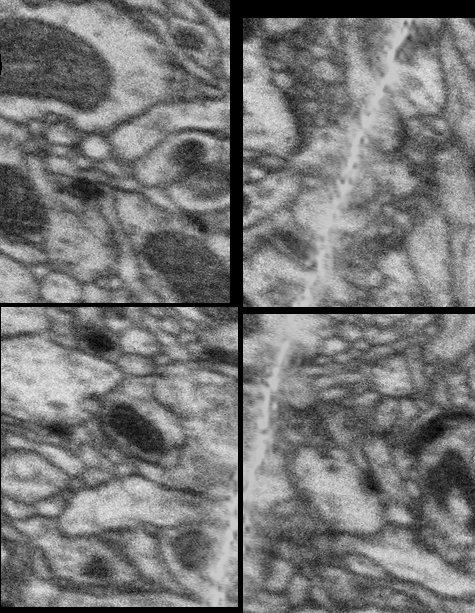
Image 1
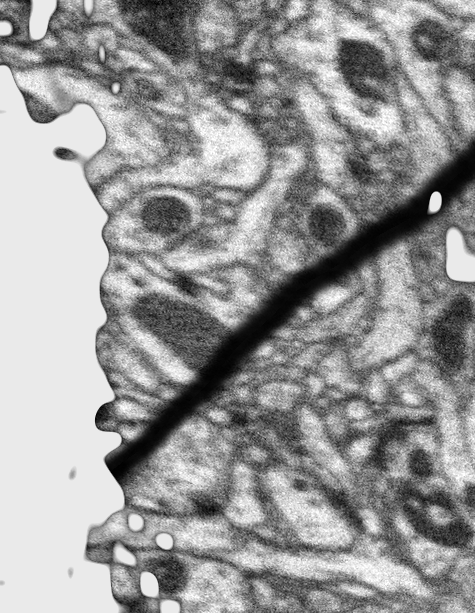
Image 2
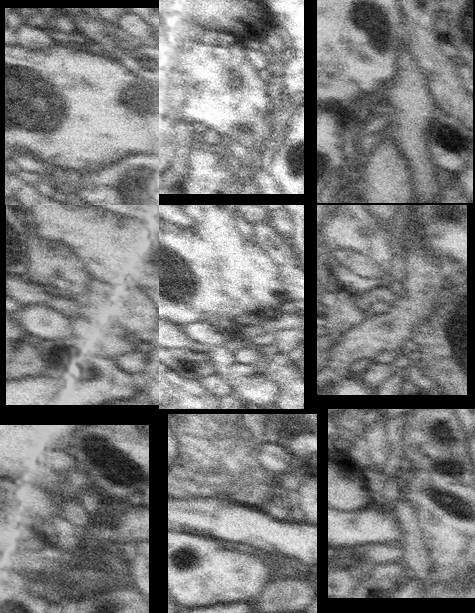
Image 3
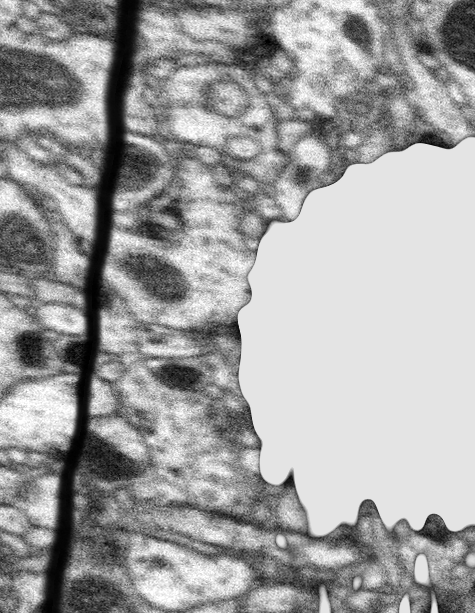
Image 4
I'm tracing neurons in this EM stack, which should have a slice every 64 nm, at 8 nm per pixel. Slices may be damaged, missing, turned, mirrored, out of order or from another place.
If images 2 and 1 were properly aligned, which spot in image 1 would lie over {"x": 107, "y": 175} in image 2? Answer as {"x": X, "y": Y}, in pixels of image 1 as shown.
{"x": 140, "y": 117}

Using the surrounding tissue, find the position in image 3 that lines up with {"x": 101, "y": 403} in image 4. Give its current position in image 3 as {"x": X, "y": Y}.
{"x": 129, "y": 391}

